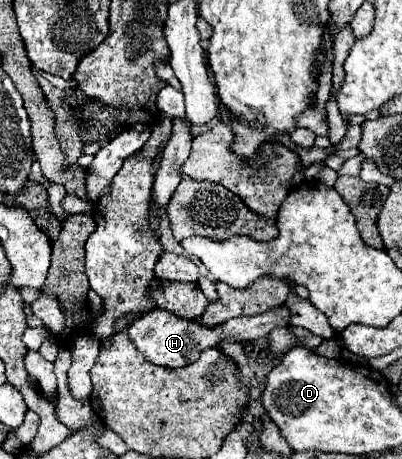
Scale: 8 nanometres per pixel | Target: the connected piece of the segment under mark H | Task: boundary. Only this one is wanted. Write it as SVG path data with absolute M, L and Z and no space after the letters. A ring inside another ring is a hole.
M154 308L154 312L148 312L146 316L140 316L132 322L132 326L128 328L128 336L150 362L164 368L184 368L188 364L194 364L202 350L214 348L222 332L214 332L214 328L202 328L192 320L184 320L168 310Z

